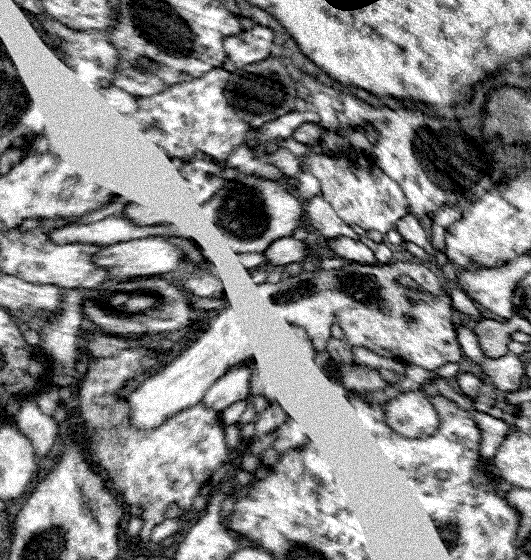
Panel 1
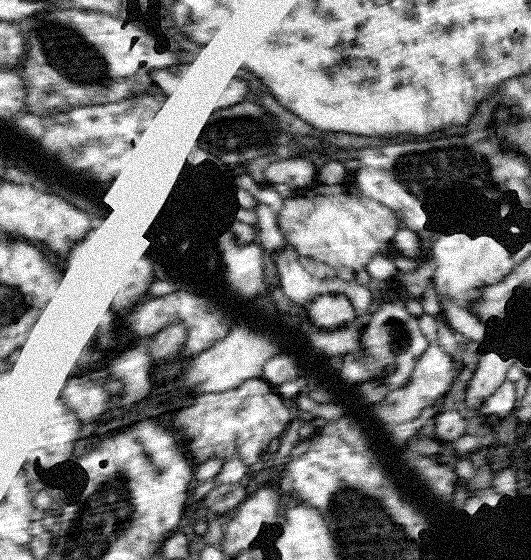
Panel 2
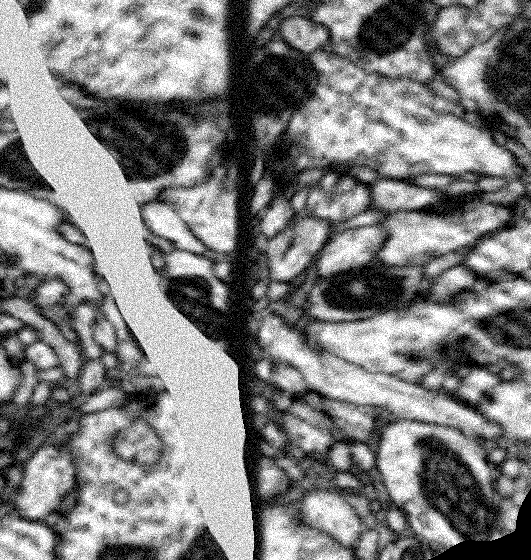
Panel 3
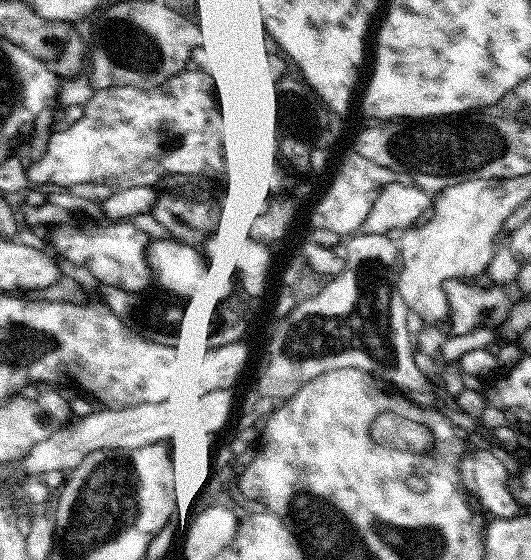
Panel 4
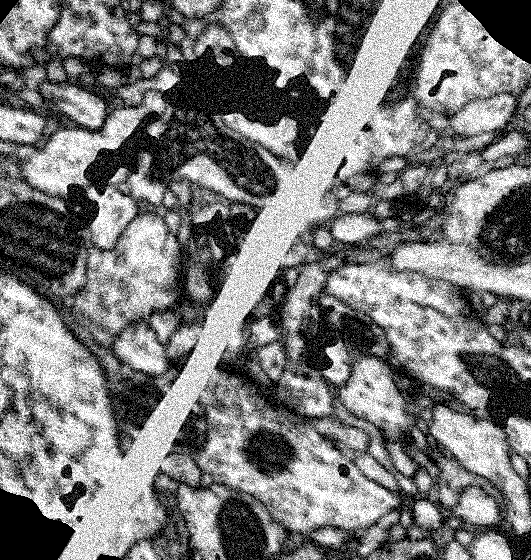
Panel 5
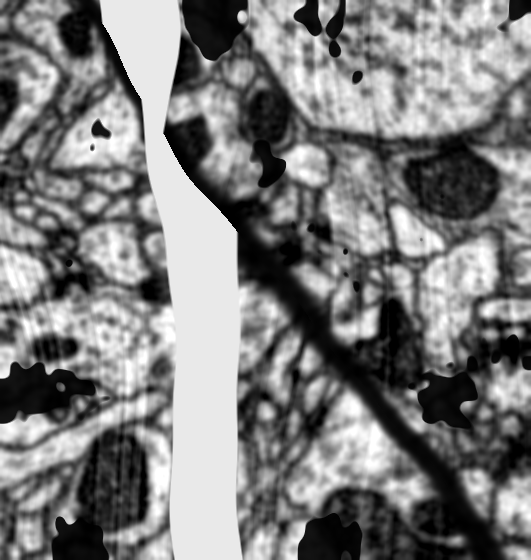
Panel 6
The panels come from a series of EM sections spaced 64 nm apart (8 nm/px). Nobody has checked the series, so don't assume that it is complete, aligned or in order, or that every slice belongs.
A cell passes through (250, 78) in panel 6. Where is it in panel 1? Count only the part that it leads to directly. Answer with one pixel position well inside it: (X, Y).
(253, 45)

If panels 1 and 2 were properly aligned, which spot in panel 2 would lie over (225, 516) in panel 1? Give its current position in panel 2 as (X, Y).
(280, 477)

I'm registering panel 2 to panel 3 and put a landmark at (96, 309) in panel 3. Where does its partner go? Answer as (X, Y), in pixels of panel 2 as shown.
(439, 345)

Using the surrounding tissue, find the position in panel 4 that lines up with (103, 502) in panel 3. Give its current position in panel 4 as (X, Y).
(434, 492)

